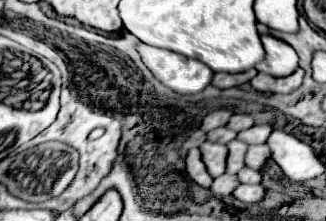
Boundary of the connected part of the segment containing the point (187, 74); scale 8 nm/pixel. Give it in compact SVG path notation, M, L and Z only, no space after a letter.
M139 44L137 50L153 76L179 94L197 94L211 86L213 72L199 60L147 44Z

